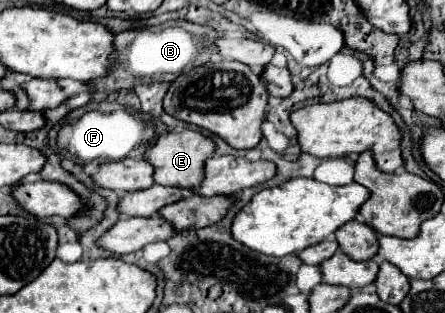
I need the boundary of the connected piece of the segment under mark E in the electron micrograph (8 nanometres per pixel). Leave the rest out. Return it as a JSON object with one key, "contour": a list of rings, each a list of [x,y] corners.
{"contour":[[[191,129],[169,131],[157,139],[145,153],[145,159],[155,167],[155,183],[173,185],[181,189],[197,189],[201,179],[205,179],[205,161],[215,153],[215,143]]]}

